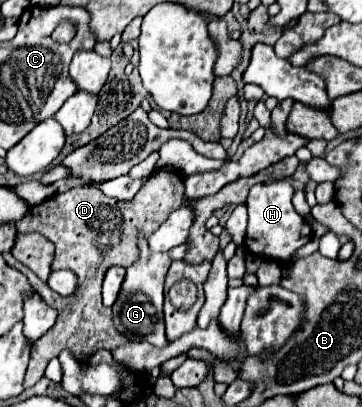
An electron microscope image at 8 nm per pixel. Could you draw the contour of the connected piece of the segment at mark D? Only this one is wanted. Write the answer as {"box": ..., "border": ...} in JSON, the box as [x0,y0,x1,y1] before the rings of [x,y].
{"box":[17,171,183,389],"border":[[[157,171],[129,201],[107,197],[97,187],[73,187],[65,193],[53,195],[41,205],[35,205],[29,215],[17,223],[19,233],[41,233],[55,245],[53,269],[69,269],[77,275],[77,289],[73,295],[57,295],[45,301],[47,305],[57,309],[57,323],[33,343],[29,367],[23,381],[25,389],[33,387],[43,377],[49,359],[57,357],[61,349],[71,349],[75,357],[79,357],[95,349],[115,351],[117,347],[127,343],[125,337],[119,339],[119,333],[113,325],[113,309],[103,307],[101,301],[101,283],[105,271],[113,265],[133,265],[139,259],[139,237],[149,239],[149,235],[159,229],[169,213],[179,209],[183,201],[183,175],[179,171]]]}

